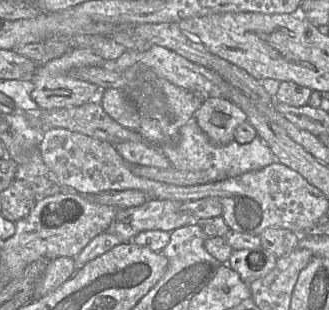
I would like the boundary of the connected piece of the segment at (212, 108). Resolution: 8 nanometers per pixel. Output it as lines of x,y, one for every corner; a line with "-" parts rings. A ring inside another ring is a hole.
224,98
203,99
194,114
200,129
216,145
234,140
236,128
247,120
243,110

